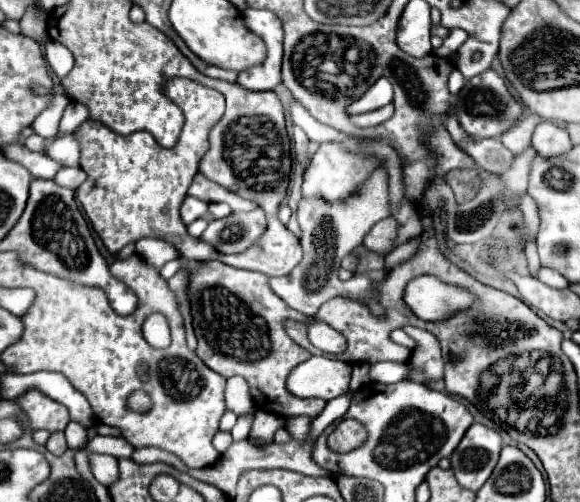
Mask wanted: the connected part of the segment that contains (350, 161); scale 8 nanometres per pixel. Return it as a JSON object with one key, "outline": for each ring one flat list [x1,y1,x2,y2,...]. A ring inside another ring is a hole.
{"outline":[[322,144,318,152,312,156,306,172,304,172,304,184,302,194,306,196,320,196,326,200,338,200,348,198,348,194,354,194,356,188,372,174,378,160,366,158,360,154,346,152,340,144]]}

